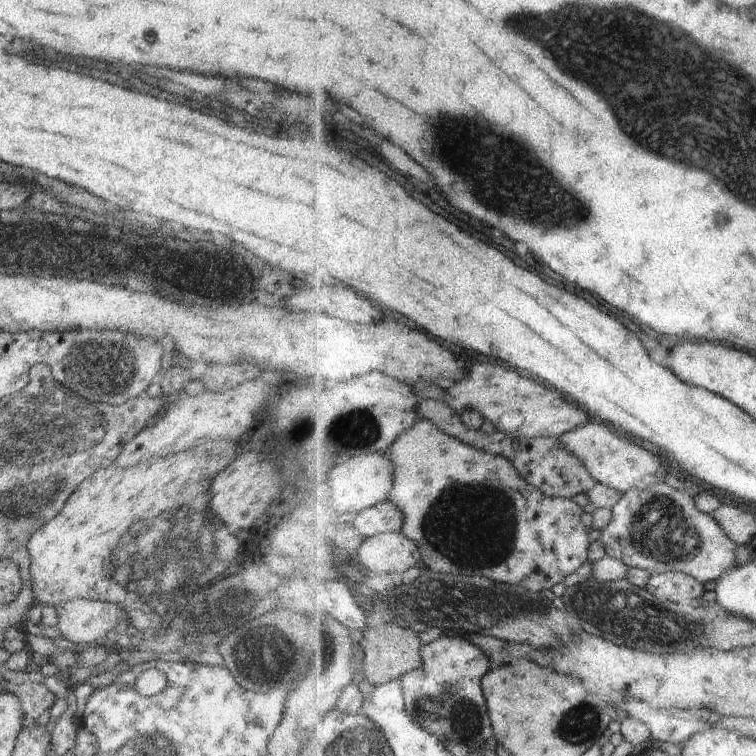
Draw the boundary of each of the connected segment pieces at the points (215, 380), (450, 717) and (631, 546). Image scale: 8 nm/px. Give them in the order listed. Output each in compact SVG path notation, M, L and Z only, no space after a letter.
M244 362L225 366L208 365L205 372L200 370L198 381L204 385L204 390L208 393L221 394L237 385L255 380L260 372L261 369Z
M444 636L424 646L421 654L424 658L424 668L414 670L402 678L403 690L406 692L406 704L408 704L407 714L413 722L434 734L440 741L466 744L470 746L470 749L490 740L494 736L494 728L490 722L490 712L488 712L487 699L484 696L485 690L482 688L482 678L490 670L490 658L482 652L482 648L478 648L476 644L464 638Z
M662 482L648 489L629 491L612 508L612 517L608 526L602 531L600 540L606 554L624 562L628 567L637 567L641 570L658 575L669 571L681 571L694 576L699 582L718 582L728 572L737 568L737 548L733 538L729 536L716 517L704 514L696 508L690 496L684 496L670 484Z

